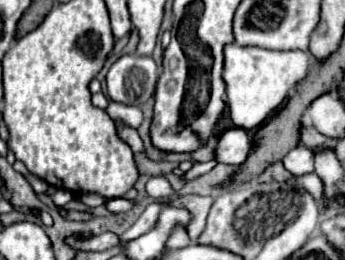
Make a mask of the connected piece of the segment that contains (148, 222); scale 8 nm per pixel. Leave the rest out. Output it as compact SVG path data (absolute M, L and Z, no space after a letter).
M149 204L149 206L143 210L143 214L137 218L137 222L121 236L121 240L123 240L123 242L133 240L133 238L145 234L149 228L153 228L155 222L157 222L157 216L159 216L159 212L161 212L161 208L163 208L163 204Z

